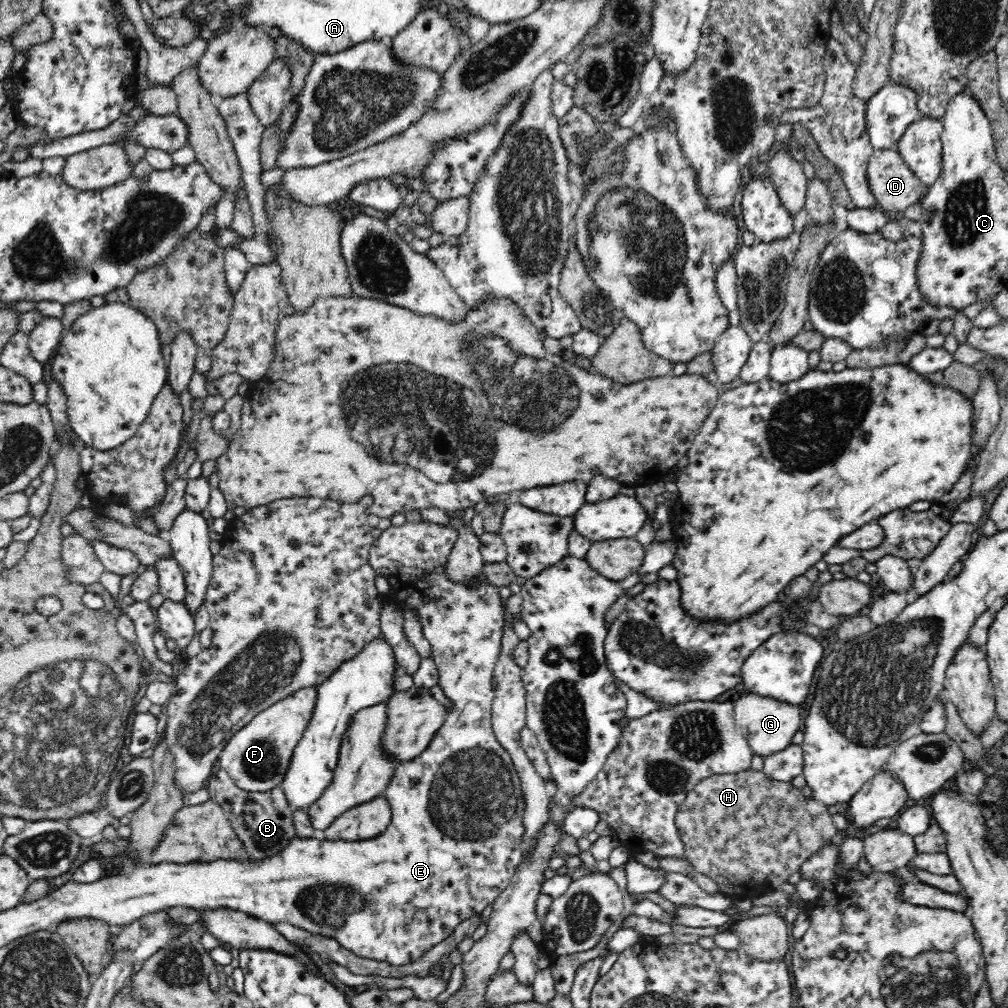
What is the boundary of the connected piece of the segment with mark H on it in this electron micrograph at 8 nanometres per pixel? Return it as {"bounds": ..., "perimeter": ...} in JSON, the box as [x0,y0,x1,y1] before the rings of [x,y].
{"bounds":[675,768,838,899],"perimeter":[[[750,768],[736,774],[712,775],[700,781],[680,804],[675,825],[683,842],[684,855],[695,870],[714,880],[728,897],[752,899],[780,889],[790,874],[798,872],[808,856],[834,838],[838,828],[830,815],[828,807],[806,798],[801,788],[774,780],[763,770]]]}

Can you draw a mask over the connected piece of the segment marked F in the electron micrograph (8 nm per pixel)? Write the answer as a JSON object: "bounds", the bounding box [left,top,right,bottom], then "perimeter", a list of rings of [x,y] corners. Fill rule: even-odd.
{"bounds":[217,686,317,792],"perimeter":[[[307,686],[261,710],[225,744],[217,767],[224,769],[242,790],[266,792],[280,786],[295,746],[312,718],[316,698],[317,687]]]}

